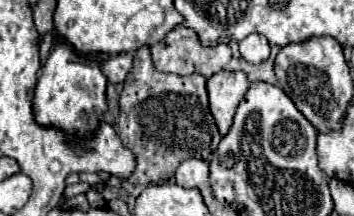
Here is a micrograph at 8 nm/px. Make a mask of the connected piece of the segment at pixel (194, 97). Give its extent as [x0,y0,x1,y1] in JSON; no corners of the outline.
[119,46,221,184]

